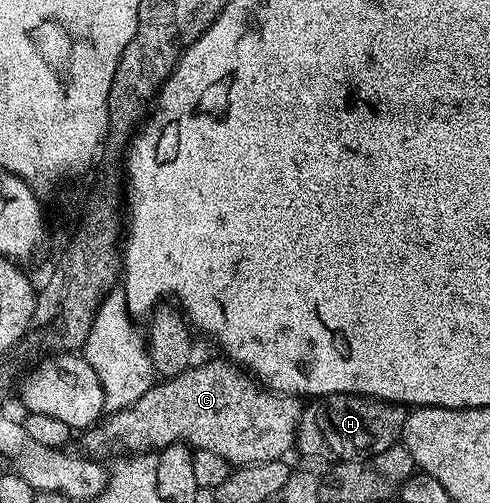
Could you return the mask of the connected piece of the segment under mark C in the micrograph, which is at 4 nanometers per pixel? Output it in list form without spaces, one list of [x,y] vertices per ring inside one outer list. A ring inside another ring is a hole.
[[[217,356],[209,362],[193,364],[178,376],[154,384],[138,400],[123,410],[109,413],[103,419],[104,427],[93,425],[83,431],[84,446],[89,455],[100,456],[103,450],[117,446],[120,452],[156,452],[176,442],[191,444],[196,450],[215,452],[233,467],[249,466],[275,458],[283,459],[284,453],[296,444],[296,429],[300,419],[302,402],[290,394],[277,394],[275,390],[262,388],[260,383],[241,367]]]

